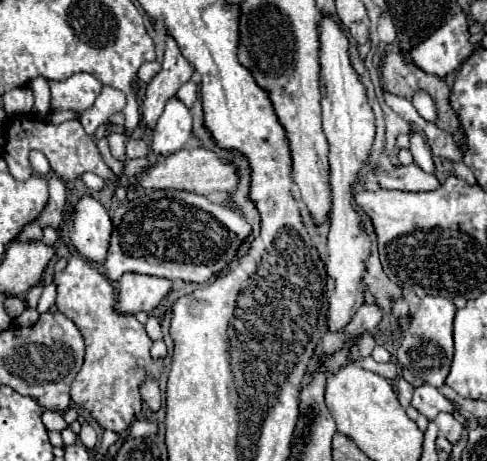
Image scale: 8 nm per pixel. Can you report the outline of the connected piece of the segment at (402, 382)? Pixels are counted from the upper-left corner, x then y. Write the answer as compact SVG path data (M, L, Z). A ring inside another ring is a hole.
M398 379L398 387L396 387L396 393L398 393L398 399L400 399L400 405L406 409L408 405L410 405L410 401L412 401L412 391L414 391L414 387L406 381L406 379Z

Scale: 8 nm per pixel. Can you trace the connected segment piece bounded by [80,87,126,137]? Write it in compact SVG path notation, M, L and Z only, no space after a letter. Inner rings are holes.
M102 87L98 101L86 113L80 115L80 123L84 131L92 137L100 125L104 125L114 113L122 111L124 107L126 107L126 95L122 91L112 87Z

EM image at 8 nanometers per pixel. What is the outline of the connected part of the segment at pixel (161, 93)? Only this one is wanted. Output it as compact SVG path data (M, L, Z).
M168 35L162 71L148 83L146 93L142 97L140 115L142 115L142 125L146 129L154 129L158 117L164 111L166 101L172 99L186 81L190 81L192 73L194 73L192 65L182 57L176 41Z

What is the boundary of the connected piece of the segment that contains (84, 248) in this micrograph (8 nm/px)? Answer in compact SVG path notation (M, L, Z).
M82 197L76 205L74 225L70 231L70 241L76 251L84 259L102 265L108 257L110 233L112 221L108 211L94 197Z

